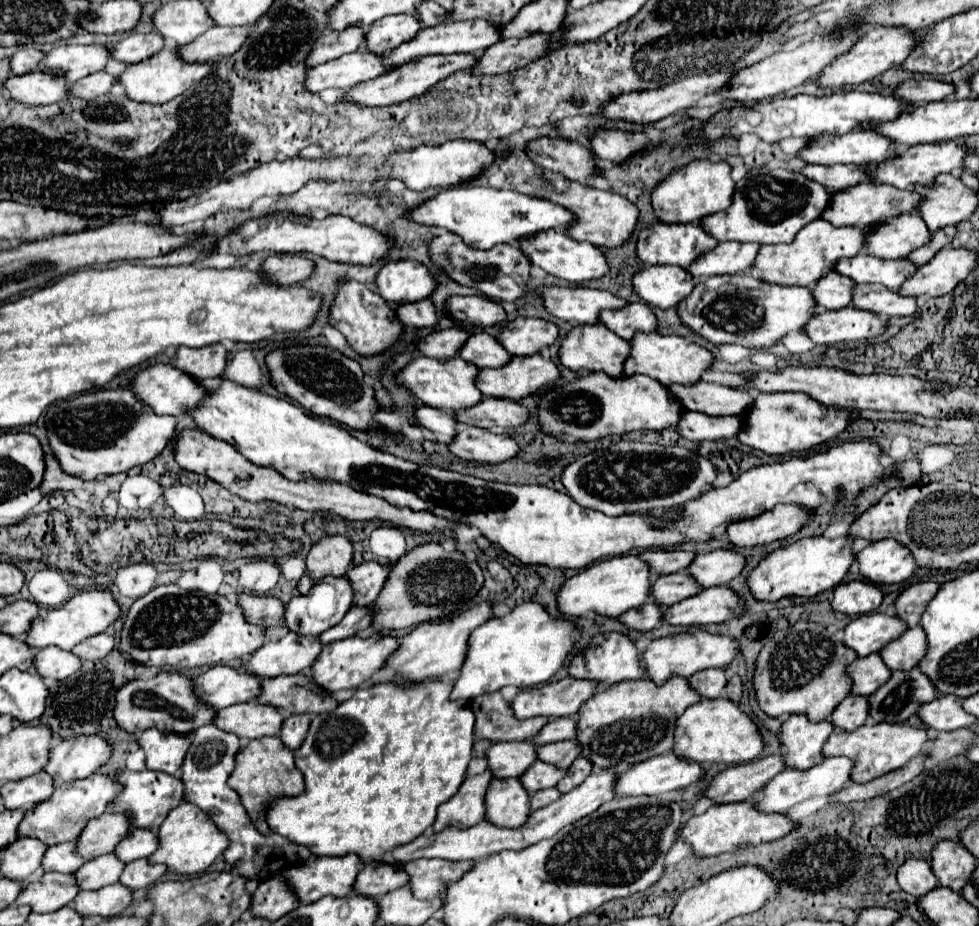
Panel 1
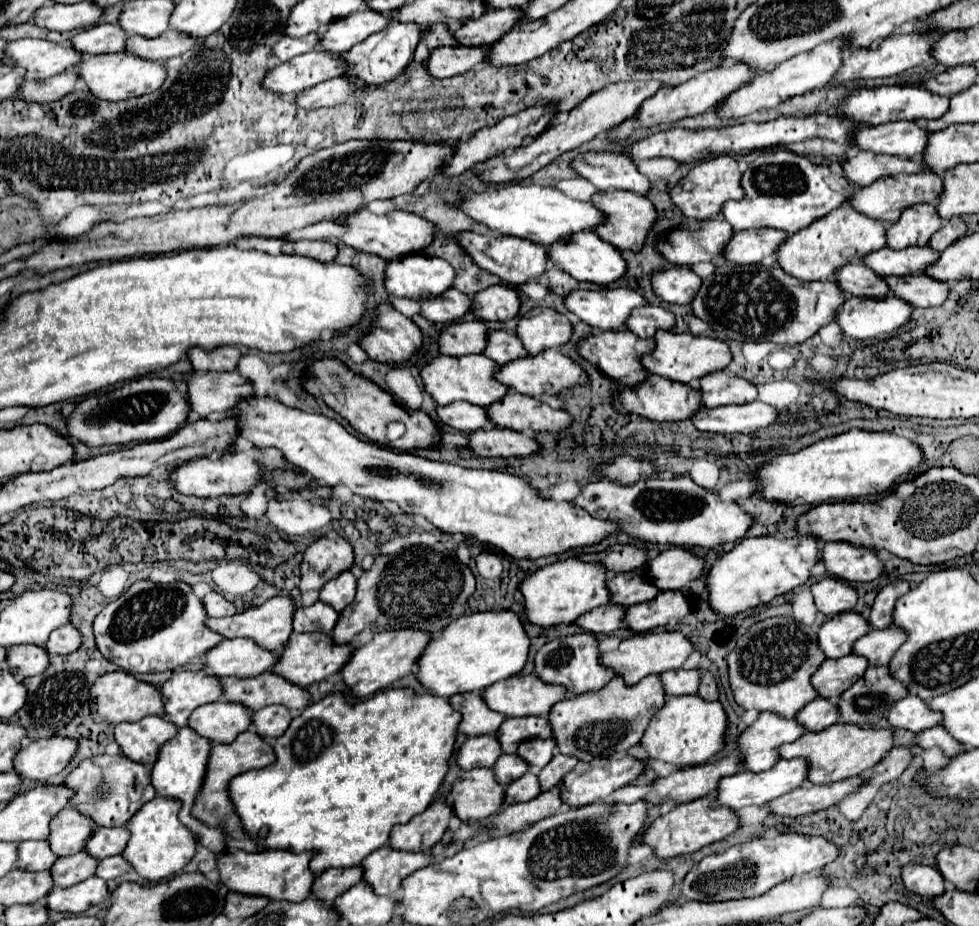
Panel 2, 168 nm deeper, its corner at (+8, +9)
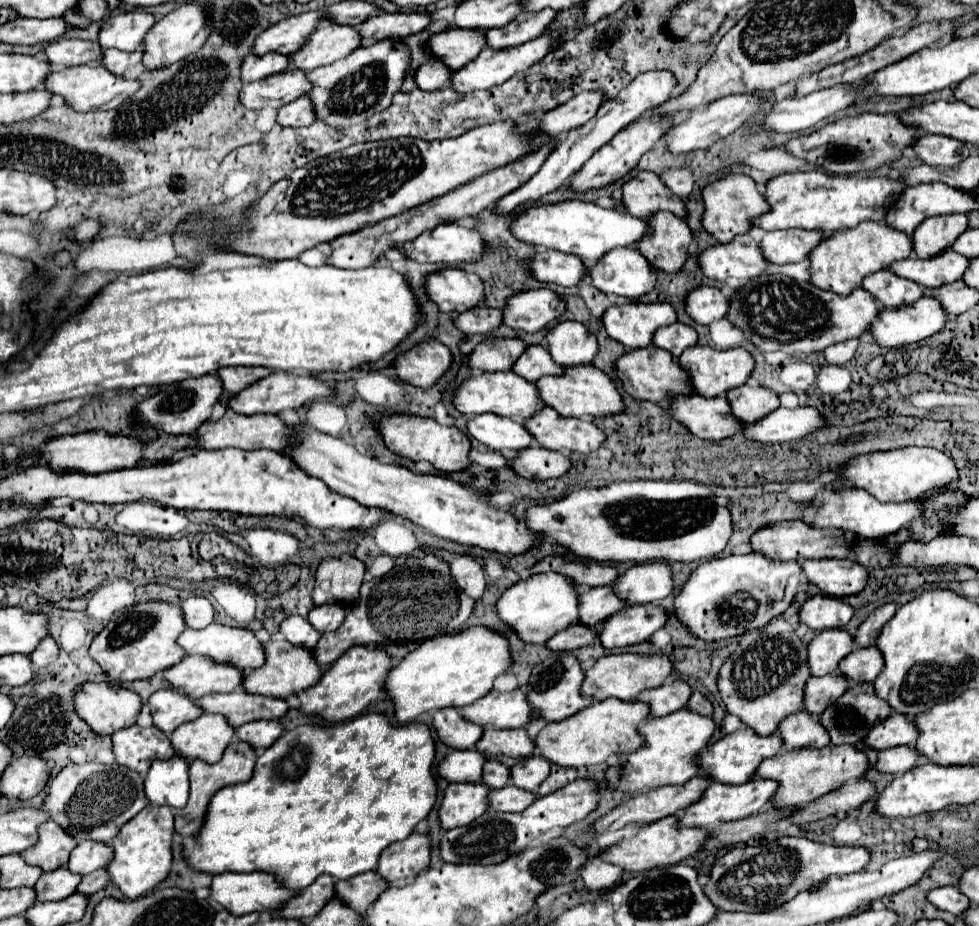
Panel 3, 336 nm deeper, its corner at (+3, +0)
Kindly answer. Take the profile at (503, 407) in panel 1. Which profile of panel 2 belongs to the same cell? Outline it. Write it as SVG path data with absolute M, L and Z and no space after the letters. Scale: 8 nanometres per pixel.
M520 393L508 395L508 399L502 399L502 403L496 403L496 407L488 407L488 415L498 427L534 433L562 433L574 421L570 413L552 409L540 399Z

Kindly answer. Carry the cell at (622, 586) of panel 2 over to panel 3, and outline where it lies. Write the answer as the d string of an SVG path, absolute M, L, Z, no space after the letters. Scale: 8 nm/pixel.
M611 586L591 588L587 592L581 592L579 596L579 622L599 628L613 612L621 610L625 606L623 600L617 600L617 592Z

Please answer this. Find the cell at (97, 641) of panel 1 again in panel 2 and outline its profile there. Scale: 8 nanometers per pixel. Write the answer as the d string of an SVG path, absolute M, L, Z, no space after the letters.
M68 623L50 633L48 641L44 643L44 649L50 655L68 655L68 653L76 651L76 647L80 647L80 641L82 641L80 633L76 631L76 627L72 627Z

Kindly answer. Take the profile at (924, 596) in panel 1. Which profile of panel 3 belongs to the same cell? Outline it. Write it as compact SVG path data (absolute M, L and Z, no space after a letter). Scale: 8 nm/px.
M887 602L887 604L883 604L883 606L879 606L879 608L859 626L859 630L857 630L857 634L855 634L855 642L857 642L859 646L873 646L873 644L877 642L877 636L879 636L881 628L893 618L895 610L897 610L897 604L895 604L895 602Z

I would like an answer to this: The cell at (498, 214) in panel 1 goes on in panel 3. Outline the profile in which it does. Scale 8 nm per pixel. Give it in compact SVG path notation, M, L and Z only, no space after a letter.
M563 200L557 204L537 204L531 206L523 212L519 212L513 220L513 236L517 236L517 240L533 244L537 248L551 248L551 250L559 250L565 254L573 254L579 256L581 260L585 260L585 264L597 264L599 258L609 252L611 248L617 246L633 246L637 240L641 240L645 234L649 232L647 222L645 220L637 220L631 214L619 214L617 210L605 210L597 204L591 202L583 202L583 200Z

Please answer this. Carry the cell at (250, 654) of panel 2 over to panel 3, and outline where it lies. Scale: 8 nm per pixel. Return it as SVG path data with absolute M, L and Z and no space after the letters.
M185 656L179 664L165 670L163 676L175 690L183 690L191 698L201 698L211 692L233 692L243 684L245 670L233 668L233 664L213 664L213 660L205 660L205 656Z

